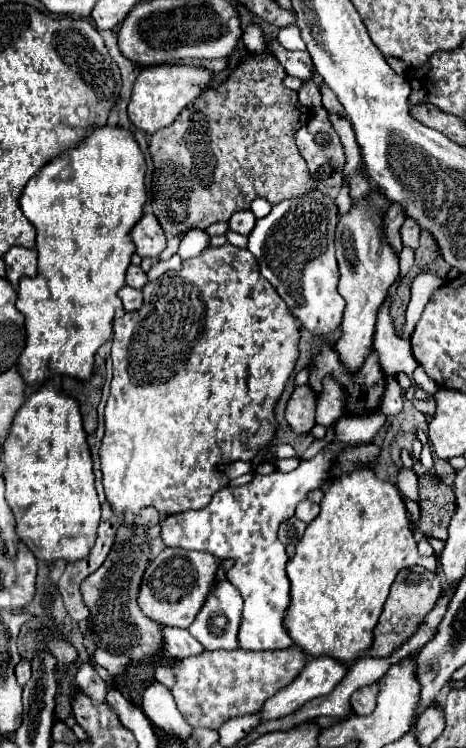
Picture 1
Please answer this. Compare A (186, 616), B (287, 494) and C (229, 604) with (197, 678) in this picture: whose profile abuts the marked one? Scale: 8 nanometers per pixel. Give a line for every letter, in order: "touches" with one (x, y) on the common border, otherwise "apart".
A: apart
B: touches (266, 649)
C: touches (221, 649)

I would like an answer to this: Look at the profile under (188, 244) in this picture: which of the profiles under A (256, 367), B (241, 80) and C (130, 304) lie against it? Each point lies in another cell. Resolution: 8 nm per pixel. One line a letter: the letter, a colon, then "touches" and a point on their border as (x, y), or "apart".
A: touches (196, 255)
B: touches (185, 232)
C: apart

